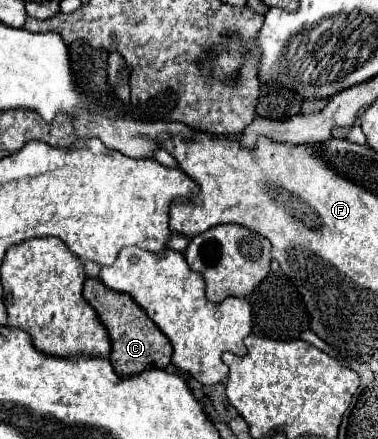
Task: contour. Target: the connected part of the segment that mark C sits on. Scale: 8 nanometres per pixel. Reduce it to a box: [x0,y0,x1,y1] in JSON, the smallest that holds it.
[83,278,173,378]

